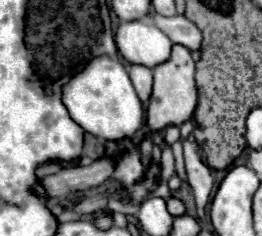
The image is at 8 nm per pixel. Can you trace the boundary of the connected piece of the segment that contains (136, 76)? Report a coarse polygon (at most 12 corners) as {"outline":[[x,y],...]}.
{"outline":[[130,64],[128,74],[142,102],[152,90],[152,70]]}

